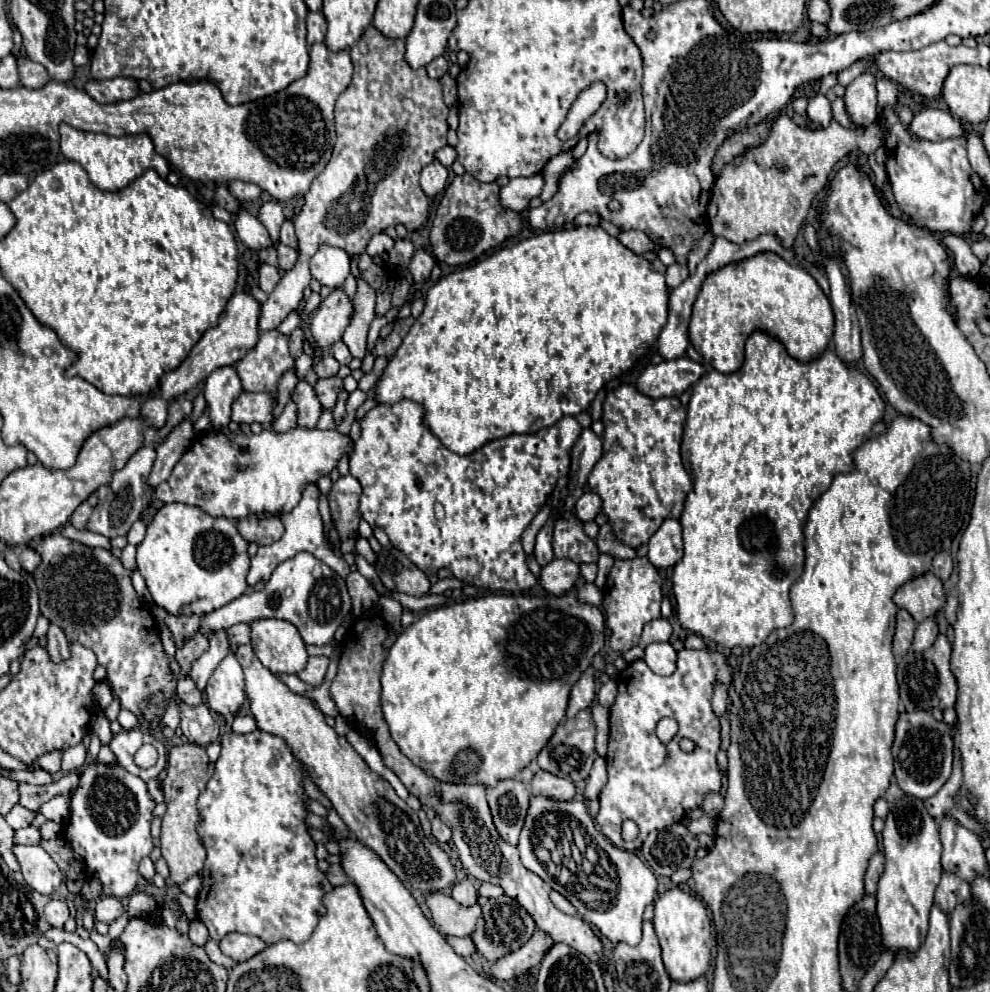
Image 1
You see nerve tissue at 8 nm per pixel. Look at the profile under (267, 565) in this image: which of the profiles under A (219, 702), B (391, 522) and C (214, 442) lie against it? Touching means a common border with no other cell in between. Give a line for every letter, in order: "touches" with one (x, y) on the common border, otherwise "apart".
A: apart
B: apart
C: touches (299, 498)

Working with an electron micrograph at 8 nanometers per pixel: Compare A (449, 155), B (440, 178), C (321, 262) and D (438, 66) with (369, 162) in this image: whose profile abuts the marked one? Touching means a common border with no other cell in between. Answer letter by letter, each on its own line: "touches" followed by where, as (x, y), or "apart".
A: touches (438, 149)
B: touches (419, 180)
C: touches (329, 245)
D: touches (429, 76)

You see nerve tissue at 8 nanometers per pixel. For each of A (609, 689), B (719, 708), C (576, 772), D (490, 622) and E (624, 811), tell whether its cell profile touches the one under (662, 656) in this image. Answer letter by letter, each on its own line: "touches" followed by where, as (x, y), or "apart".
A: apart
B: apart
C: apart
D: apart
E: touches (661, 674)

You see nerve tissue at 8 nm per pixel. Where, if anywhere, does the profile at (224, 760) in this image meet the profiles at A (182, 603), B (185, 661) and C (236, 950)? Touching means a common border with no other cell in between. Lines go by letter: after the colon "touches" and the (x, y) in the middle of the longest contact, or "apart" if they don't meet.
A: apart
B: apart
C: touches (246, 934)

